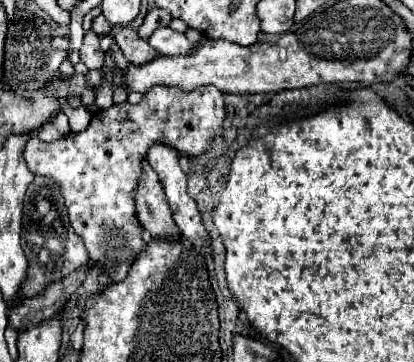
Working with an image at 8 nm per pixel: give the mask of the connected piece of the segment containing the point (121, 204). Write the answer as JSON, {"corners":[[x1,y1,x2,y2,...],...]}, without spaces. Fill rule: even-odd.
{"corners":[[203,86,195,92,151,88,135,106,123,102,99,110,83,132,51,143,33,135,25,144,23,157,31,172,56,181,65,198,73,230,83,238,93,266,105,272,109,282,119,282,147,246,143,240,143,226,135,220,135,184,139,184,147,148,151,148,151,144,167,144,187,158,199,158,211,148,223,122,223,92,215,86],[37,156,45,156,47,160,39,162,35,160]]}

